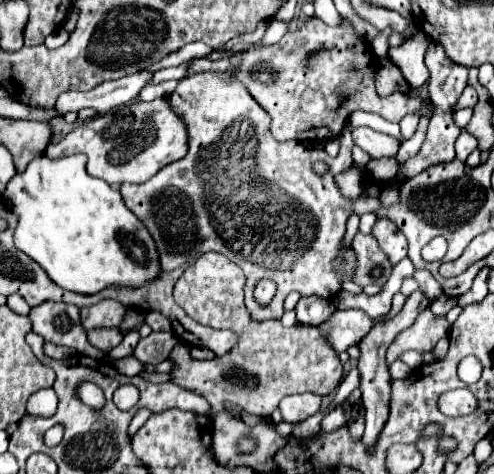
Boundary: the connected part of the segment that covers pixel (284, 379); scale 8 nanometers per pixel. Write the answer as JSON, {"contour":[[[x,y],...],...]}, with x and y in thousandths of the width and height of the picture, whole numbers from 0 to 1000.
{"contour":[[[413,534],[368,576],[352,605],[356,639],[409,686],[474,698],[482,724],[449,753],[401,762],[385,753],[385,728],[360,722],[344,745],[356,766],[356,778],[348,783],[352,808],[409,833],[429,859],[425,876],[453,867],[453,850],[466,846],[510,876],[538,880],[579,833],[619,825],[644,833],[676,829],[696,778],[684,745],[668,732],[648,694],[611,681],[575,690],[563,673],[514,677],[494,643],[494,597],[498,584],[486,563],[437,534]]]}

